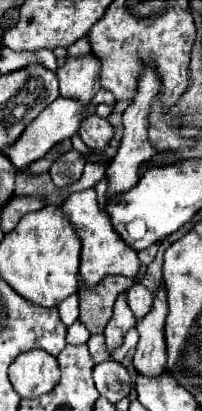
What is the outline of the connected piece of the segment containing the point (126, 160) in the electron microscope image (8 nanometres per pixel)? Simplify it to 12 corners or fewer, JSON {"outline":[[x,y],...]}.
{"outline":[[146,68],[124,112],[124,134],[106,170],[106,196],[140,180],[158,152],[148,140],[150,104],[160,78]]}

